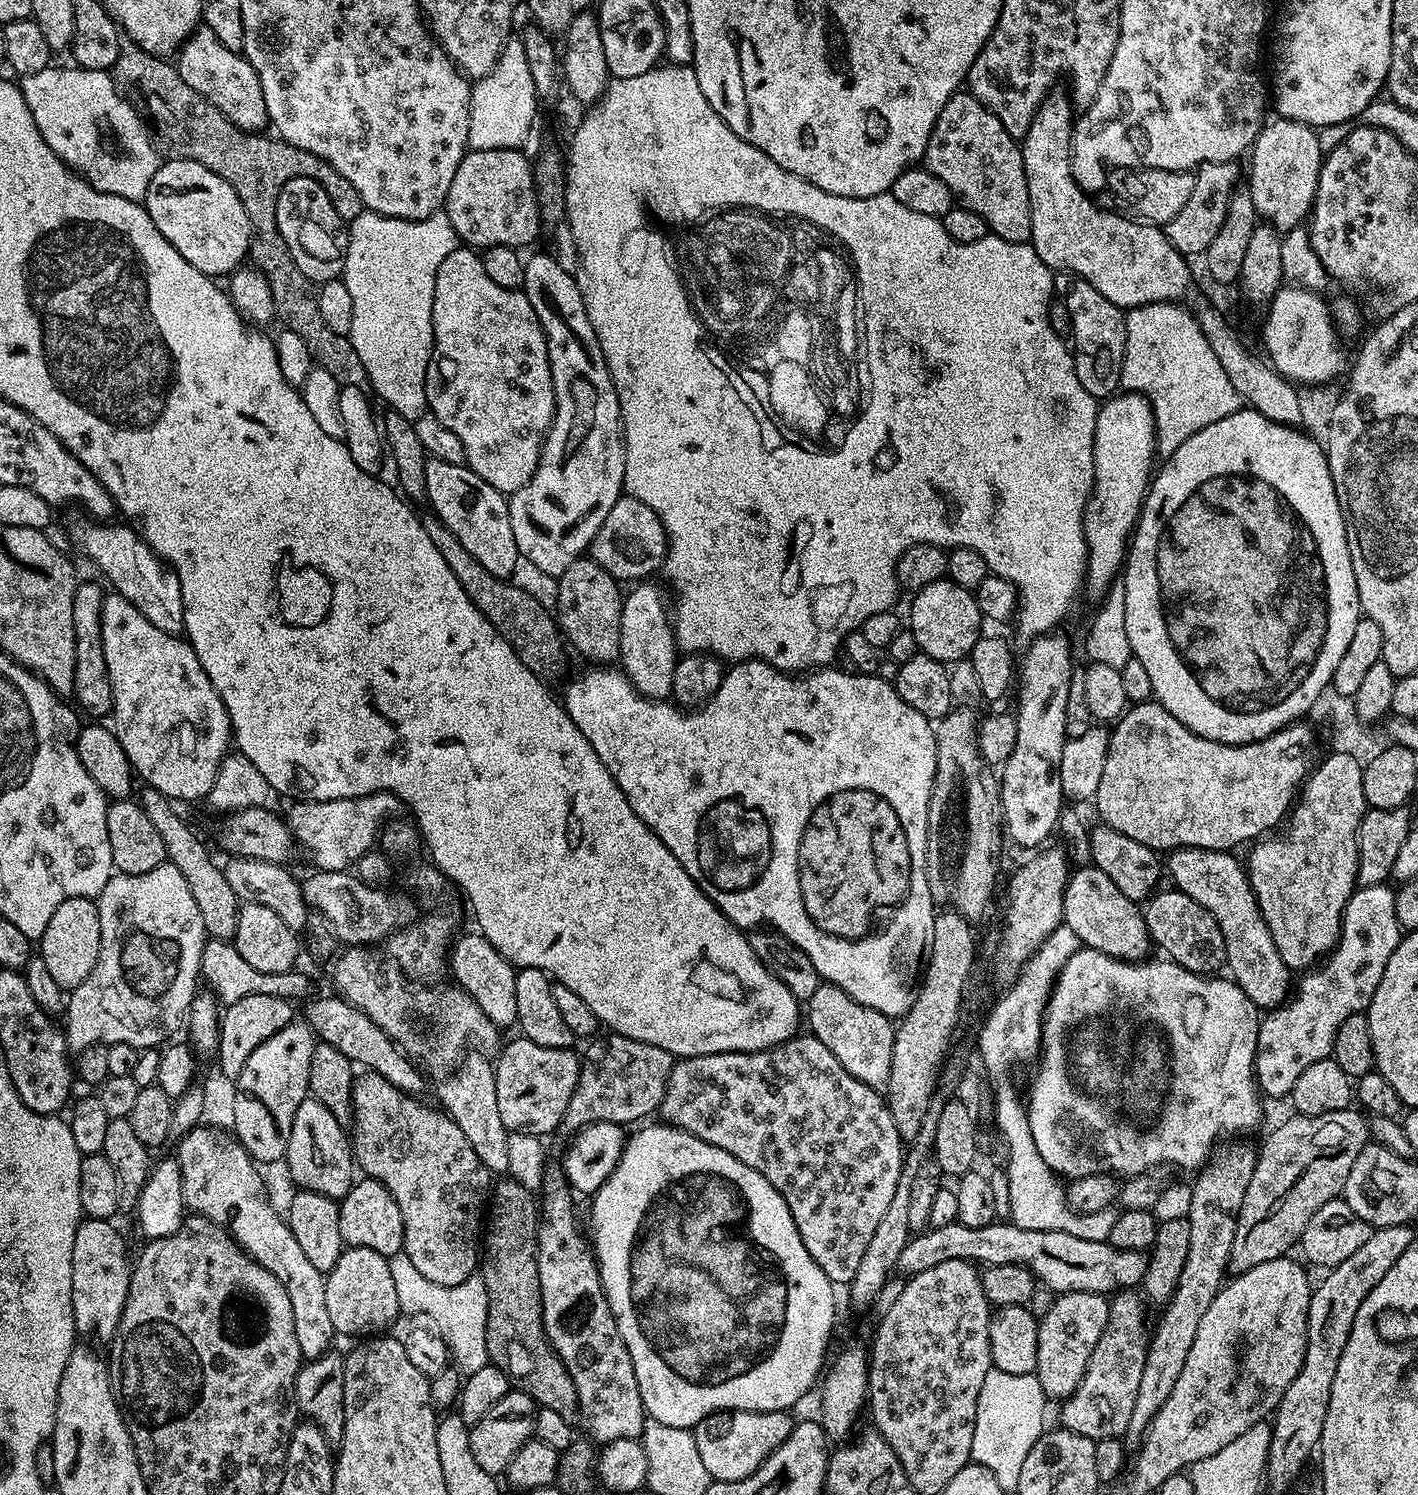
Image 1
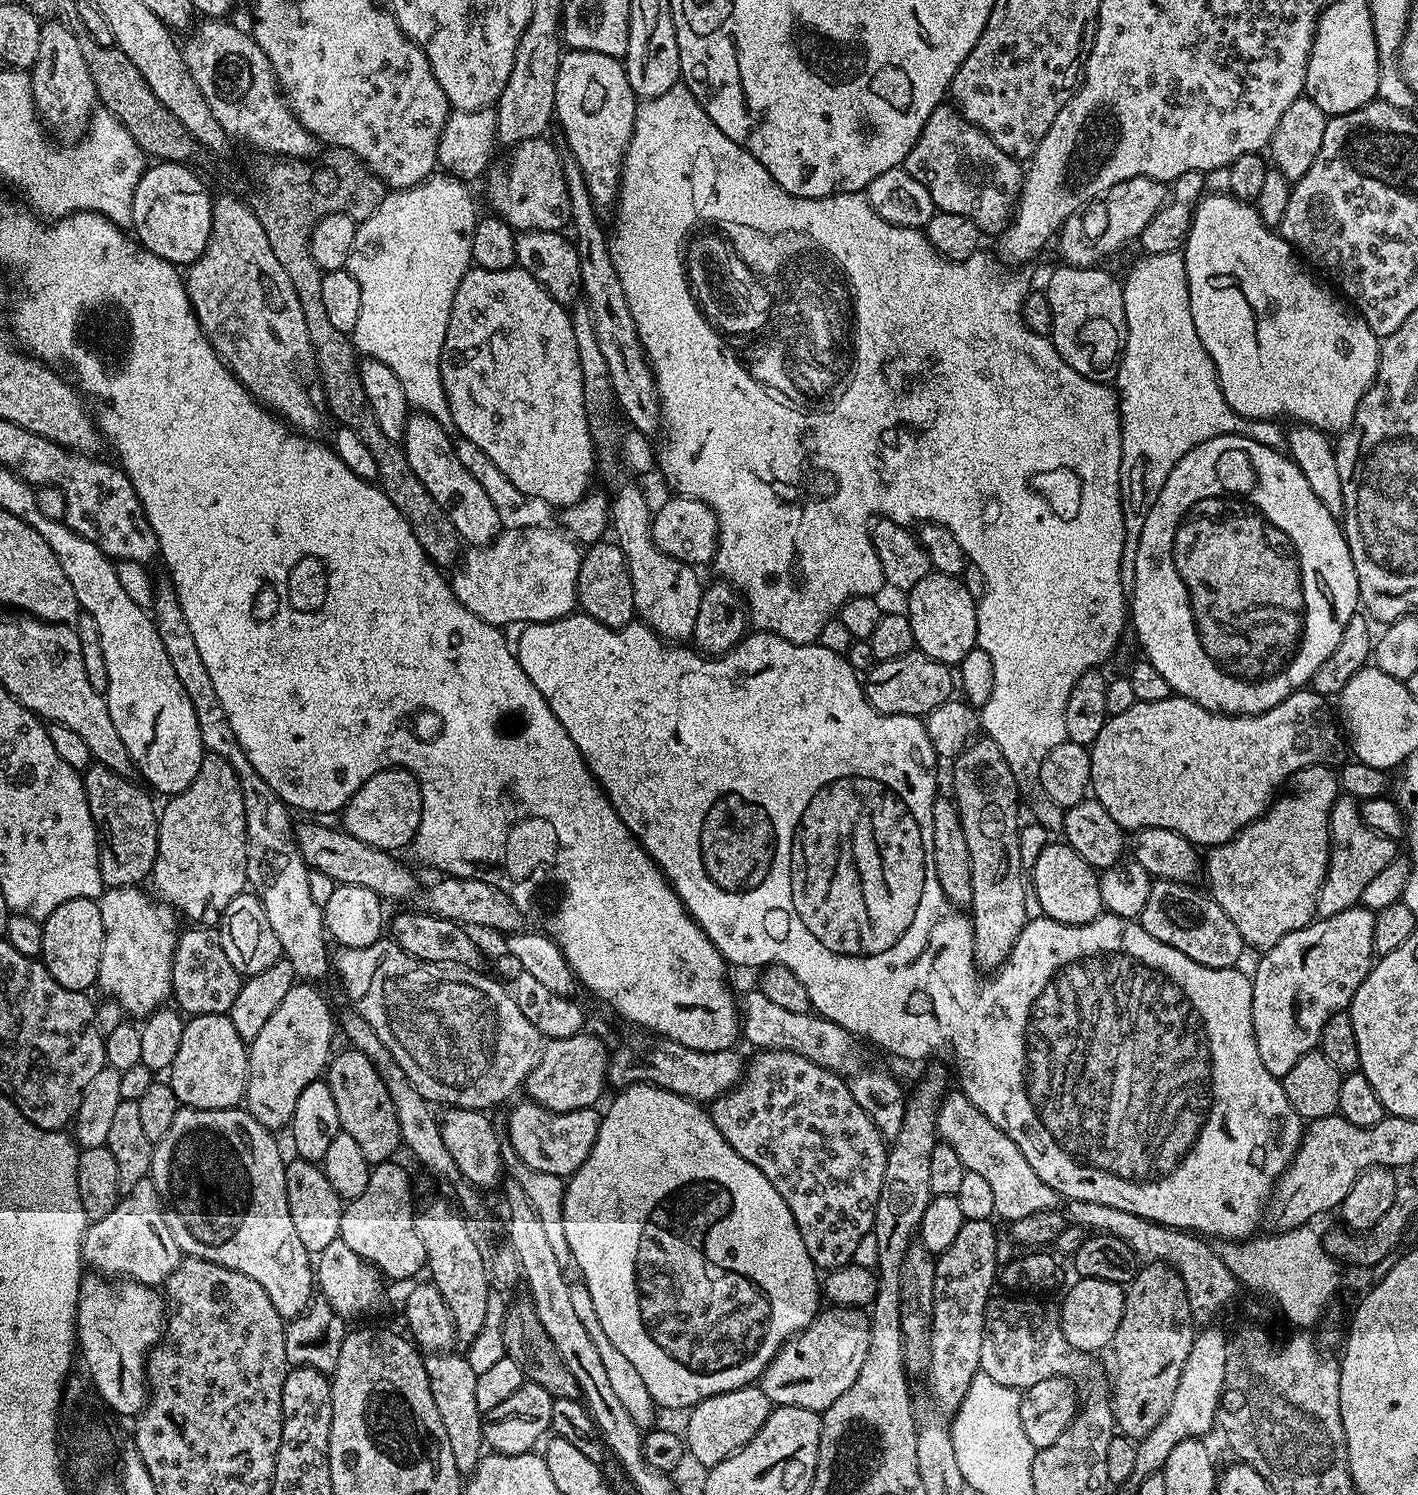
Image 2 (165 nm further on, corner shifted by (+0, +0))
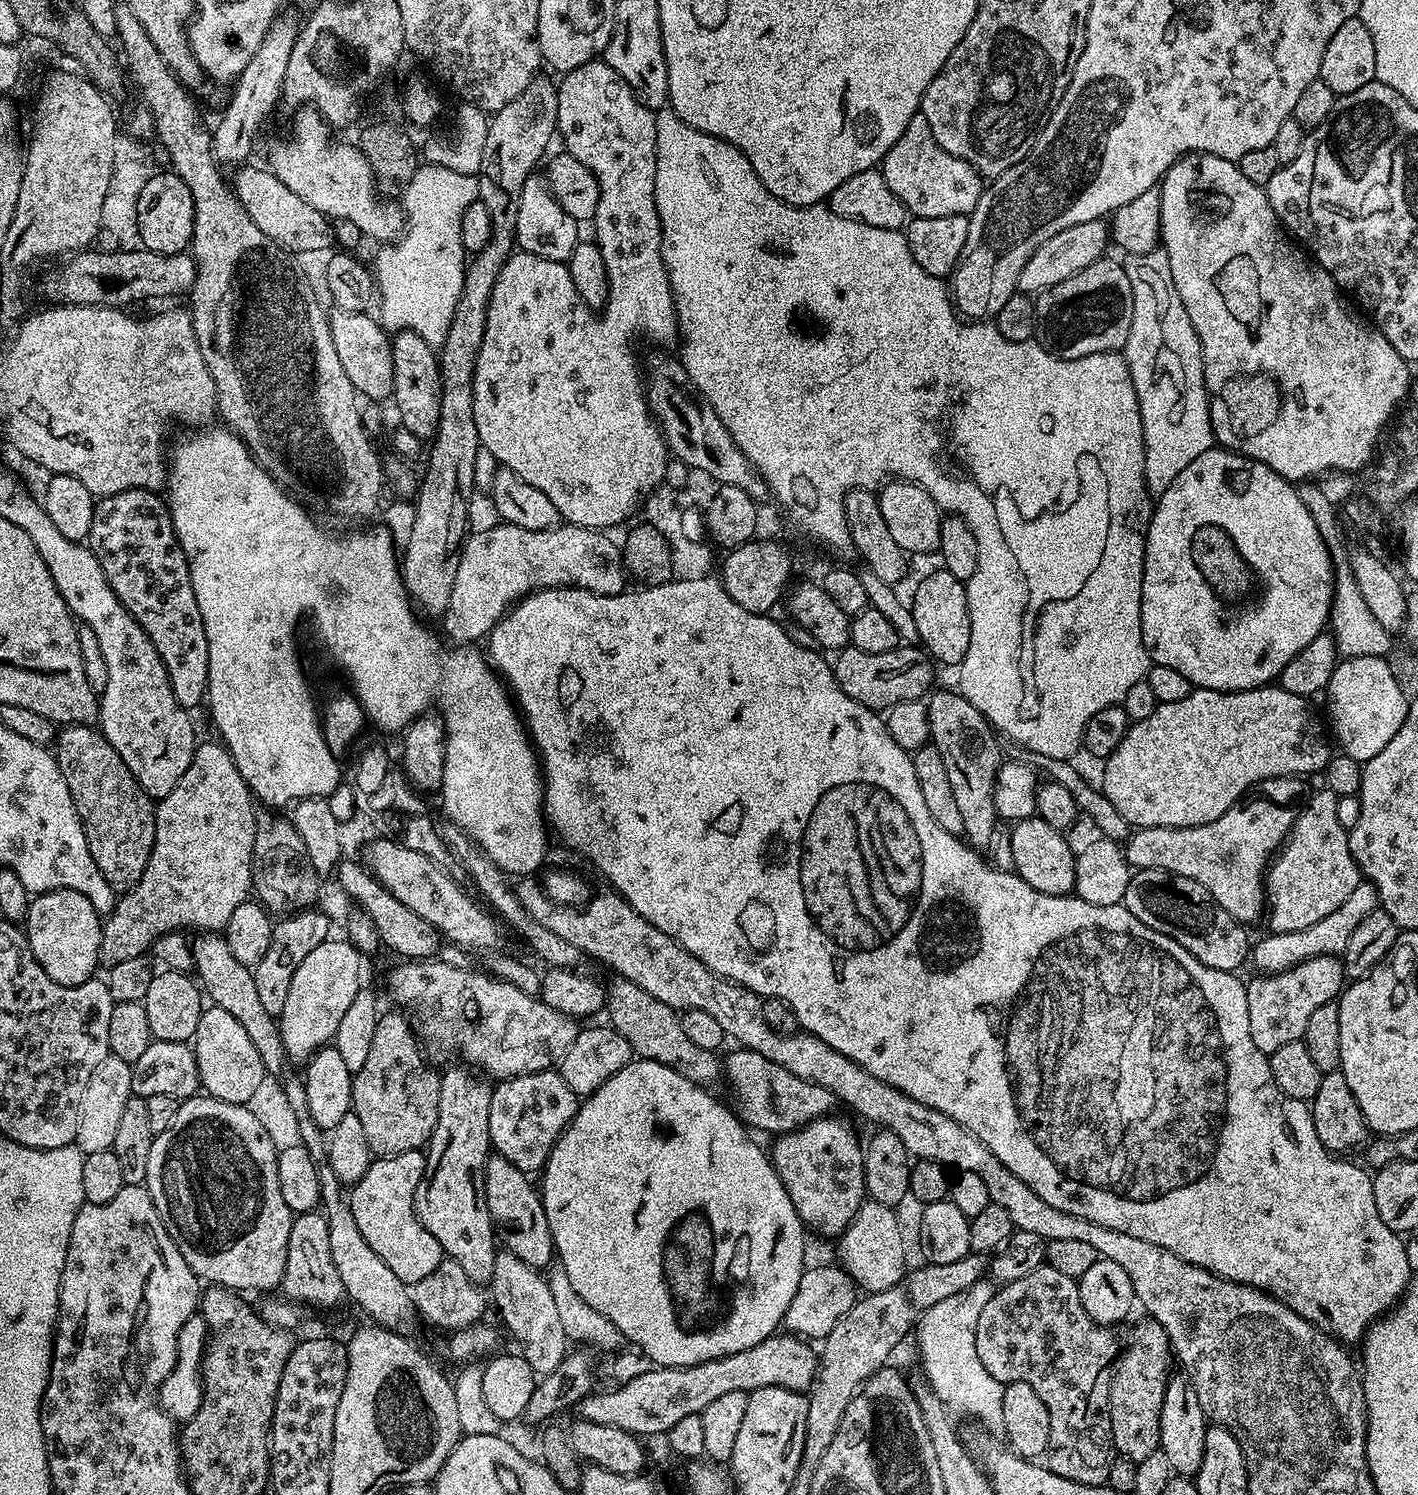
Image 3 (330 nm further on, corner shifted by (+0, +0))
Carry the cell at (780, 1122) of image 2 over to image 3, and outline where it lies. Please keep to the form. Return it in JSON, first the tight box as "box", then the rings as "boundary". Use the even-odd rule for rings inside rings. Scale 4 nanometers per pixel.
{"box":[770,1115,866,1238],"boundary":[[[831,1115],[822,1116],[793,1132],[777,1135],[770,1147],[770,1159],[805,1229],[839,1238],[866,1199],[864,1149],[850,1125],[832,1119]]]}

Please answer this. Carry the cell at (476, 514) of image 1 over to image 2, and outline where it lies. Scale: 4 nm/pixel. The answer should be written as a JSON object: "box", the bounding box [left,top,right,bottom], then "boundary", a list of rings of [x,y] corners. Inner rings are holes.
{"box":[402,411,502,546],"boundary":[[[413,411],[406,422],[402,441],[406,462],[410,462],[410,470],[418,474],[418,482],[426,486],[430,498],[434,498],[434,502],[442,506],[461,541],[468,546],[488,544],[502,531],[501,509],[496,508],[494,502],[490,502],[490,494],[486,494],[482,485],[467,472],[466,466],[458,462],[453,437],[448,435],[449,429],[438,426],[438,422],[430,418],[430,414]]]}

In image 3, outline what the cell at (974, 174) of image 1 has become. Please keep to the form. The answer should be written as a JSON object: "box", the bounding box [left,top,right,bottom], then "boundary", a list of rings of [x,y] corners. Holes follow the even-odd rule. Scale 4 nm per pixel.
{"box":[882,112,986,218],"boundary":[[[921,112],[910,118],[902,138],[890,146],[882,161],[886,186],[898,194],[913,217],[942,218],[943,216],[968,216],[978,206],[978,198],[986,187],[985,177],[970,162],[946,154],[930,134],[930,126]]]}

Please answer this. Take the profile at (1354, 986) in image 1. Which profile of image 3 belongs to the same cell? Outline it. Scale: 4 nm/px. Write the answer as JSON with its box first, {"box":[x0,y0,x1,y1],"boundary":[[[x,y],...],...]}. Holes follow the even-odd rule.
{"box":[1246,956,1346,1054],"boundary":[[[1335,956],[1310,958],[1284,972],[1261,975],[1260,980],[1248,980],[1246,1010],[1250,1010],[1250,1038],[1265,1054],[1286,1046],[1286,1042],[1304,1039],[1306,1022],[1318,1006],[1333,1003],[1346,984],[1344,965]]]}

